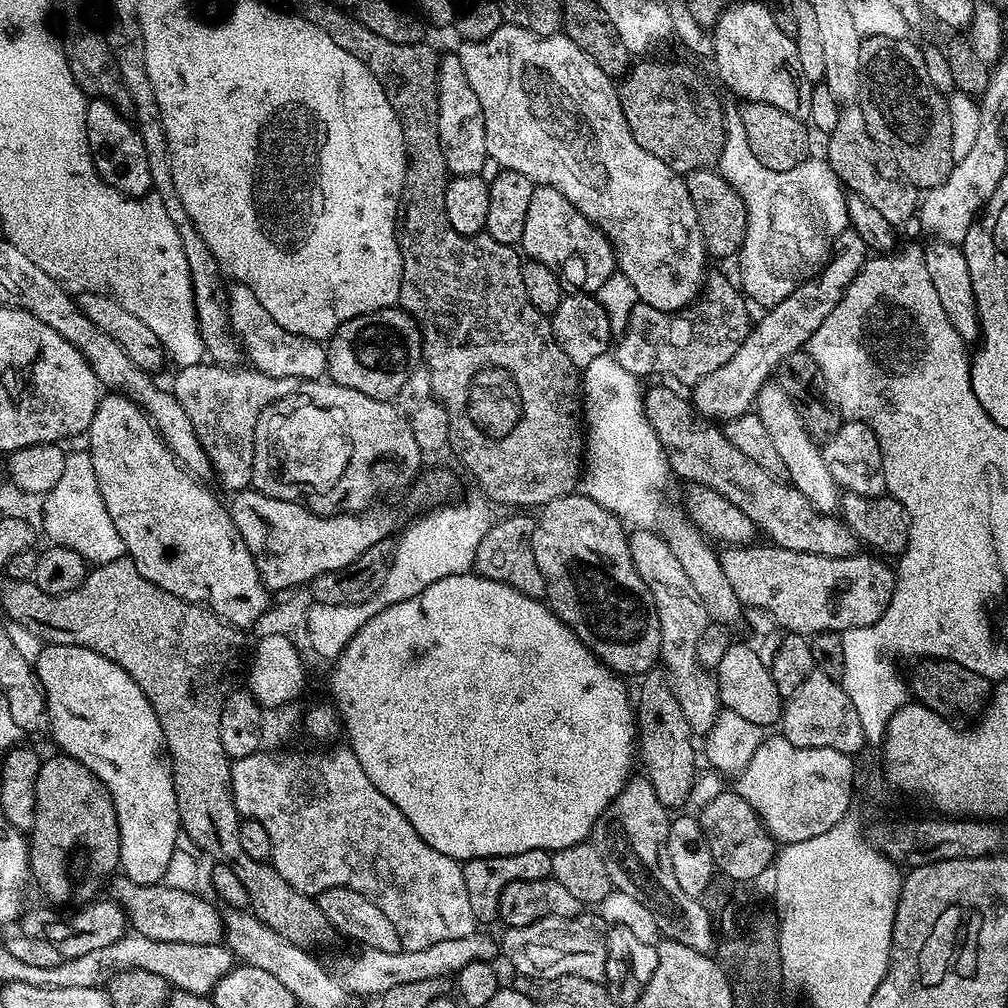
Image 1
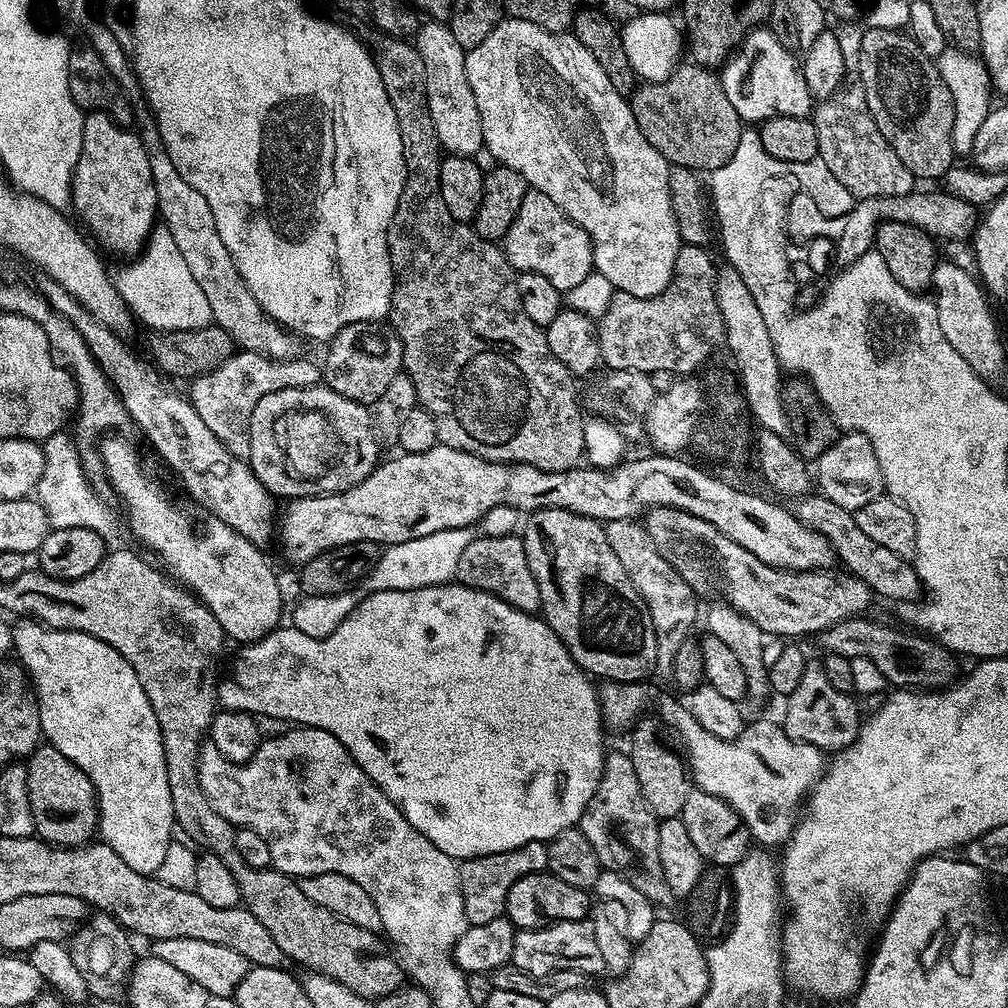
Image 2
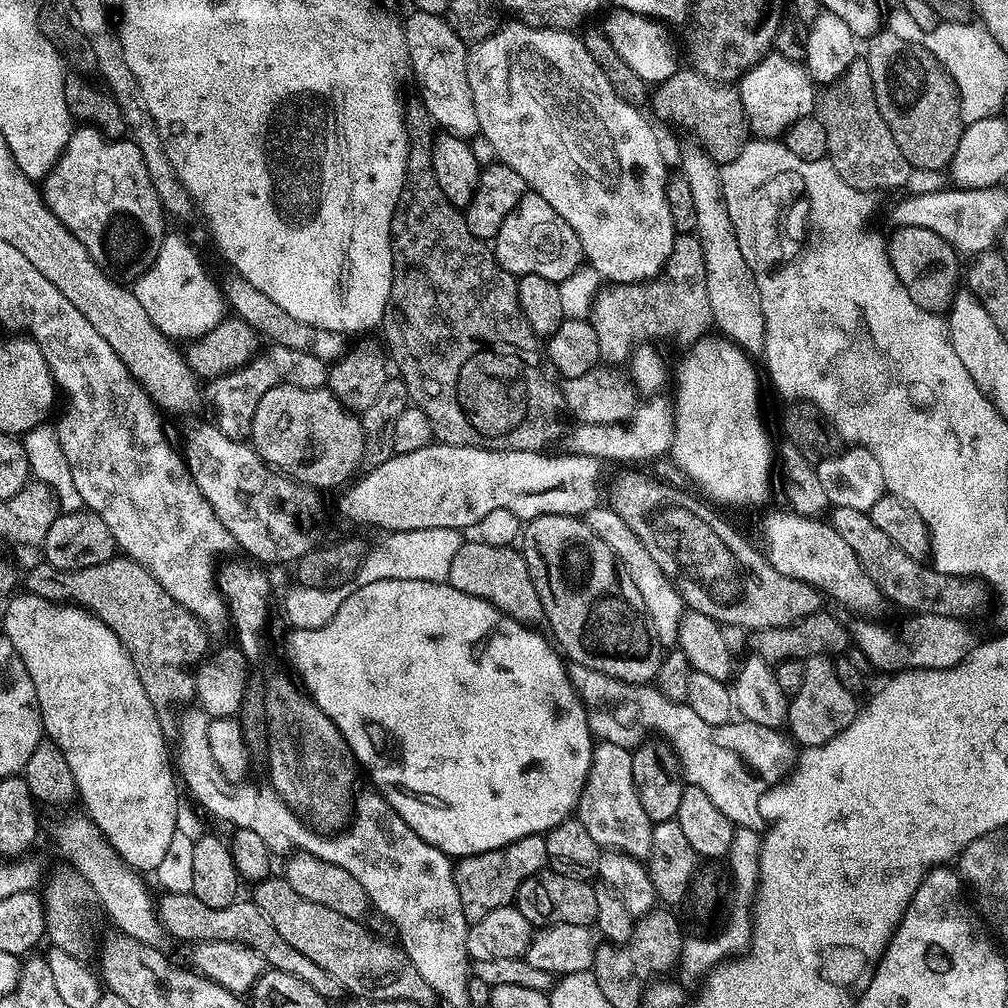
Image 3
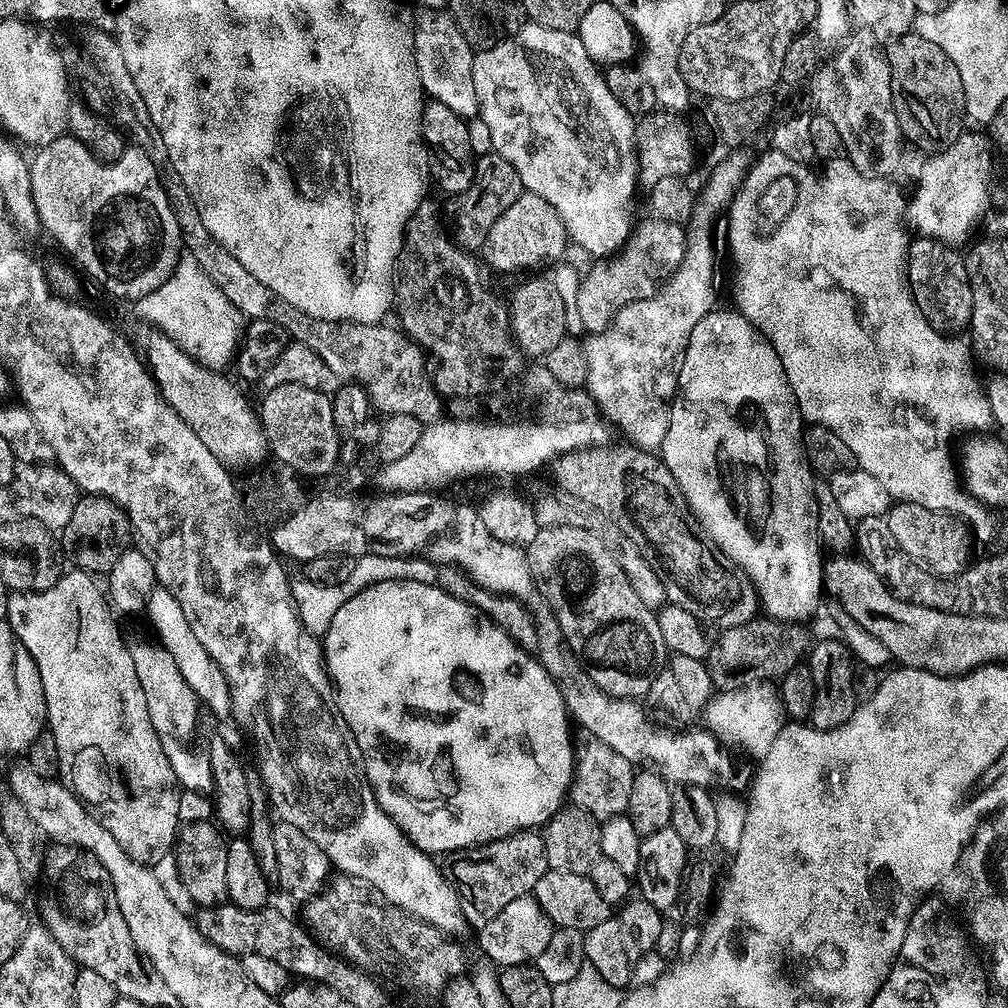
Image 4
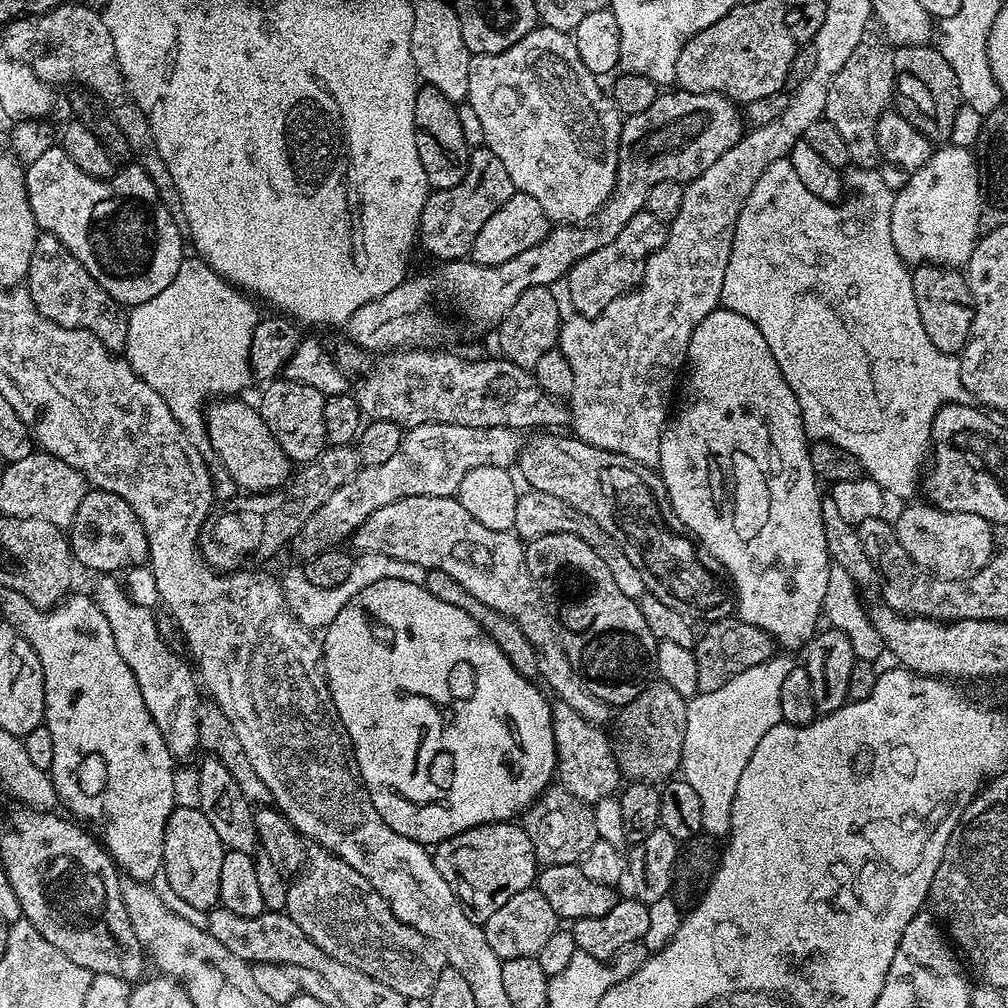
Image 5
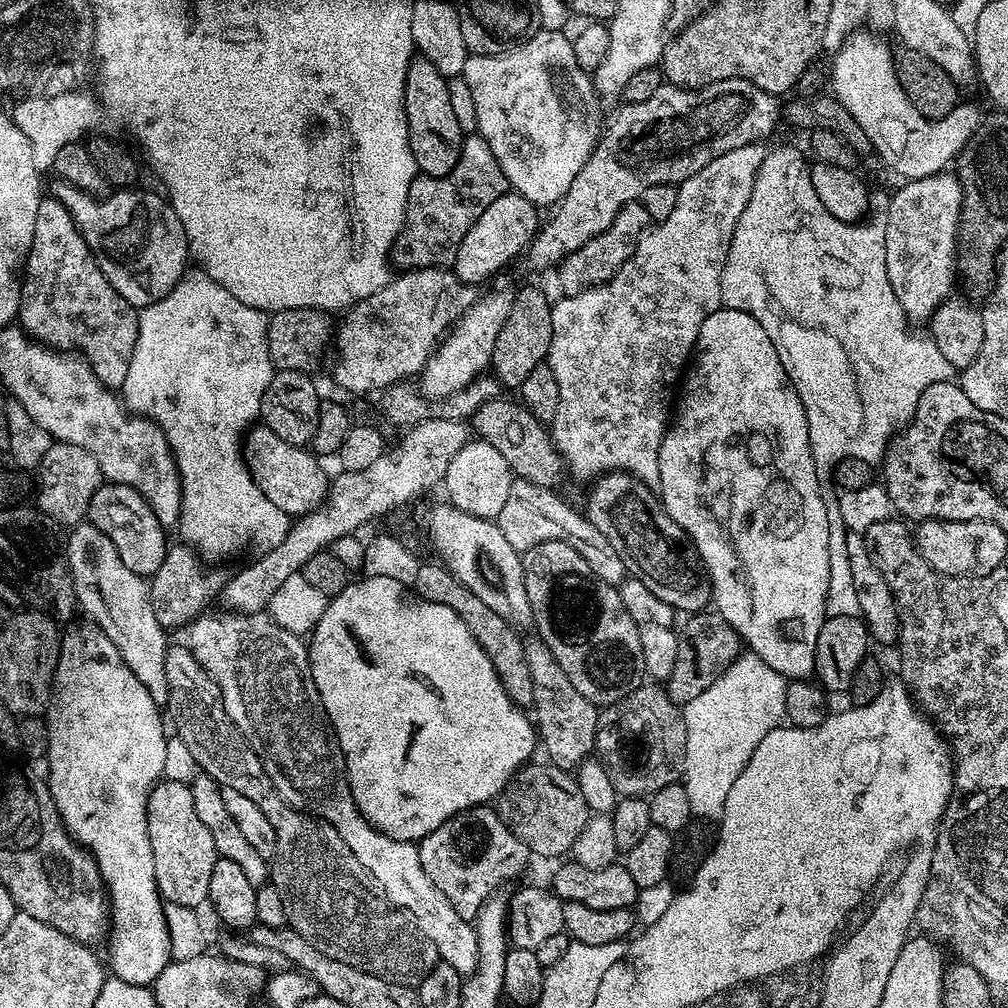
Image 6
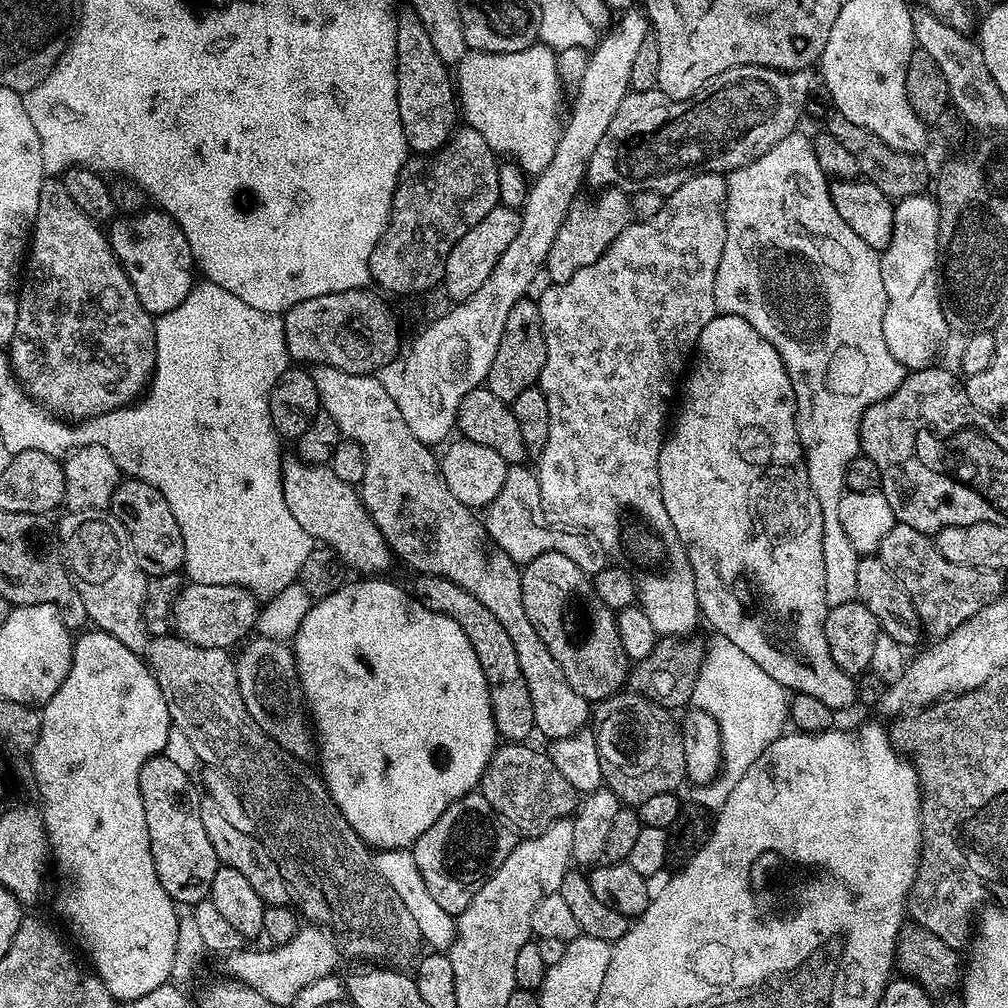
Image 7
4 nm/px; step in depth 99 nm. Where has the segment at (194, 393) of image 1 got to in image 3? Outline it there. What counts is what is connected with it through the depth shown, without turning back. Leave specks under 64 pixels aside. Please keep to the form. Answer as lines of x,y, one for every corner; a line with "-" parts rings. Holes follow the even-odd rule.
277,344
265,347
246,366
234,370
228,376
217,376
211,381
212,408
216,411
215,427
219,428
226,438
244,442
251,437
254,410
258,410
258,402
262,402
262,394
279,384
293,384
299,388
322,388
328,382
328,368
325,361
314,358
310,354
302,354
298,350
290,350
287,346

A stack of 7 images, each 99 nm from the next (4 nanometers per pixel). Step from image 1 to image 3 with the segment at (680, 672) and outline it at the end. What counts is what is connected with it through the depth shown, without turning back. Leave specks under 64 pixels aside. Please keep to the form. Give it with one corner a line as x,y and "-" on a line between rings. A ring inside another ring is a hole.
597,506
591,508
586,514
586,522
606,546
616,553
616,559
619,567
630,574
630,582
638,586
638,594
646,606
646,614
650,614
650,622
656,631
656,637
661,646
672,646
676,644
678,638
678,626
682,620
682,614
686,611
684,599
680,596
680,591
672,584
672,579
664,573
662,566
654,562
654,557
646,551
646,546
642,546
638,534
618,518
618,514
611,506

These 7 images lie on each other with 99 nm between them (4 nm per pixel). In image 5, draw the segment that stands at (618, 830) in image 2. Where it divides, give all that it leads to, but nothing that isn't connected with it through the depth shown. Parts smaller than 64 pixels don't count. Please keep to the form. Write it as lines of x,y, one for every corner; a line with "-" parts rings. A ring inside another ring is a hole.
561,702
552,704
552,729
556,743
556,776
559,787
574,798
594,805
602,798
616,796
622,784
620,767
612,752
612,740
603,727
591,724
578,710
570,710

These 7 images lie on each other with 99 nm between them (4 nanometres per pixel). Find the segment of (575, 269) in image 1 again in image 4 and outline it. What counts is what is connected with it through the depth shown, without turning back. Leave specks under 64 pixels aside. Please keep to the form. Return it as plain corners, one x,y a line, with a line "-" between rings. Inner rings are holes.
527,190
494,222
490,230
490,238
486,238
482,249
483,259
489,269
497,268
500,272
524,272
540,270
543,264
555,265
565,259
564,251
570,248
568,231
558,218
558,210
546,202
546,198
538,198
538,194

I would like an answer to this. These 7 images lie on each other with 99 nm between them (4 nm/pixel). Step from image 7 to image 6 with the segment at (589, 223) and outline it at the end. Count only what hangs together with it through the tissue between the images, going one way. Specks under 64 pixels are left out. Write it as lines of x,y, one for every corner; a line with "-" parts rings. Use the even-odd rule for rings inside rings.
621,204
614,222
602,234
590,238
586,246
574,250
558,265
558,277
565,296
573,296
582,290
603,284
632,257
638,238
650,227
650,217
643,204

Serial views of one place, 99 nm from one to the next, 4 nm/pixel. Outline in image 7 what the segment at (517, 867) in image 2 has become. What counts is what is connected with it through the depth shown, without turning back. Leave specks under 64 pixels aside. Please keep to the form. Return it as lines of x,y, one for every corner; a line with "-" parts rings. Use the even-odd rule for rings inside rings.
473,790
468,795
454,800
450,806
446,806
438,822
434,822
434,826
430,826
426,834
422,834
412,843
410,851
414,862
418,864
418,874
422,874
422,882
426,882
426,890
430,890
434,902
438,902
442,911
457,917
462,910
466,910
474,894
478,894
478,890
491,878
494,870
498,870
498,866
506,862
510,850
514,850
516,843
517,833
496,815
495,810
488,805
486,798
481,796
479,791

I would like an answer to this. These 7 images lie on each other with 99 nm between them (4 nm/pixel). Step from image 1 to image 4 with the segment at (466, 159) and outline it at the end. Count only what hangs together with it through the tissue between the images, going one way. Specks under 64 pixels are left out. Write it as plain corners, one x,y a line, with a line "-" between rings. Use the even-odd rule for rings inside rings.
424,10
414,20
414,58
418,66
418,78
425,93
431,99
442,102
459,116
472,118
480,111
478,94
474,94
472,57
474,49
468,45
462,30
458,30
456,19
448,10

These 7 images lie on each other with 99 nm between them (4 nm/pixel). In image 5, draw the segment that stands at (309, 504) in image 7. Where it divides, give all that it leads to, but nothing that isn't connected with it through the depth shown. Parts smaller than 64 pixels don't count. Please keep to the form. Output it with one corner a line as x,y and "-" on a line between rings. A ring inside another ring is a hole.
220,398
206,408
206,444
216,451
222,467
245,493
269,492
283,488
294,472
294,465
288,455
278,446
270,426
260,417
244,398

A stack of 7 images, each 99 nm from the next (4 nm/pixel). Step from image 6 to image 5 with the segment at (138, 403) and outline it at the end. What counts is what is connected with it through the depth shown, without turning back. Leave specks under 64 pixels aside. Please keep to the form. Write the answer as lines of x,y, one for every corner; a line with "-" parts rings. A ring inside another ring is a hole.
189,255
178,266
178,274
174,274
174,282
162,290
162,294
154,294
150,302
135,305
127,313
128,333
122,349
130,367
135,370
170,406
170,414
184,427
184,433
193,441
200,442
206,436
206,405
213,398
232,398
254,377
250,366
250,344
254,338
254,330
258,323
253,301
241,289
231,285
223,276
218,275
210,265
201,260
199,255

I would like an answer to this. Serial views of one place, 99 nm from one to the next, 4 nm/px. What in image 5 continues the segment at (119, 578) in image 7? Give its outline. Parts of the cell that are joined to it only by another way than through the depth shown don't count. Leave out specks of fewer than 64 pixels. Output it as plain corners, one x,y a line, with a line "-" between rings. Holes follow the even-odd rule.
100,574
95,580
96,585
90,589
90,595
102,614
106,614
106,622
110,622
114,646
118,646
118,654
122,654
122,662
130,666
134,682
138,682
138,690
142,690
142,702
146,702
146,710
150,710
150,718
164,736
172,757
180,762
187,761
184,759
192,751
197,751
200,742
200,716
196,712
200,700
196,697
198,680
193,669
189,665
188,669
180,661
179,654
172,652
171,646
164,641
151,610
131,600
115,575

